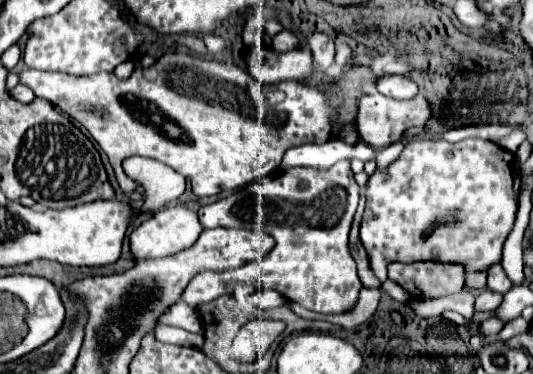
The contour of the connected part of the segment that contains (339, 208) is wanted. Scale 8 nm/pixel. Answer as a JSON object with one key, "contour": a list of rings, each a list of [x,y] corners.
{"contour":[[[336,162],[328,170],[296,166],[272,180],[256,180],[214,204],[202,206],[198,218],[204,230],[230,226],[270,234],[276,246],[264,258],[256,260],[256,286],[276,290],[286,300],[312,312],[344,314],[358,304],[362,290],[356,262],[348,250],[348,232],[358,206],[358,190],[360,186],[354,180],[350,162]]]}

